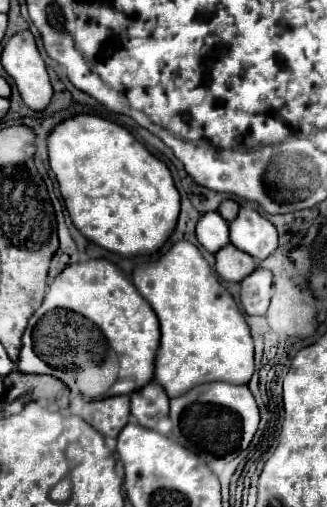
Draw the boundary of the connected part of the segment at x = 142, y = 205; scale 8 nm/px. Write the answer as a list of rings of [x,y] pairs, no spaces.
[[[72,115],[52,127],[48,135],[48,161],[58,179],[60,195],[66,203],[70,219],[88,241],[112,253],[136,257],[156,253],[174,231],[180,213],[180,195],[174,187],[172,173],[166,163],[156,159],[124,127],[98,115]]]

